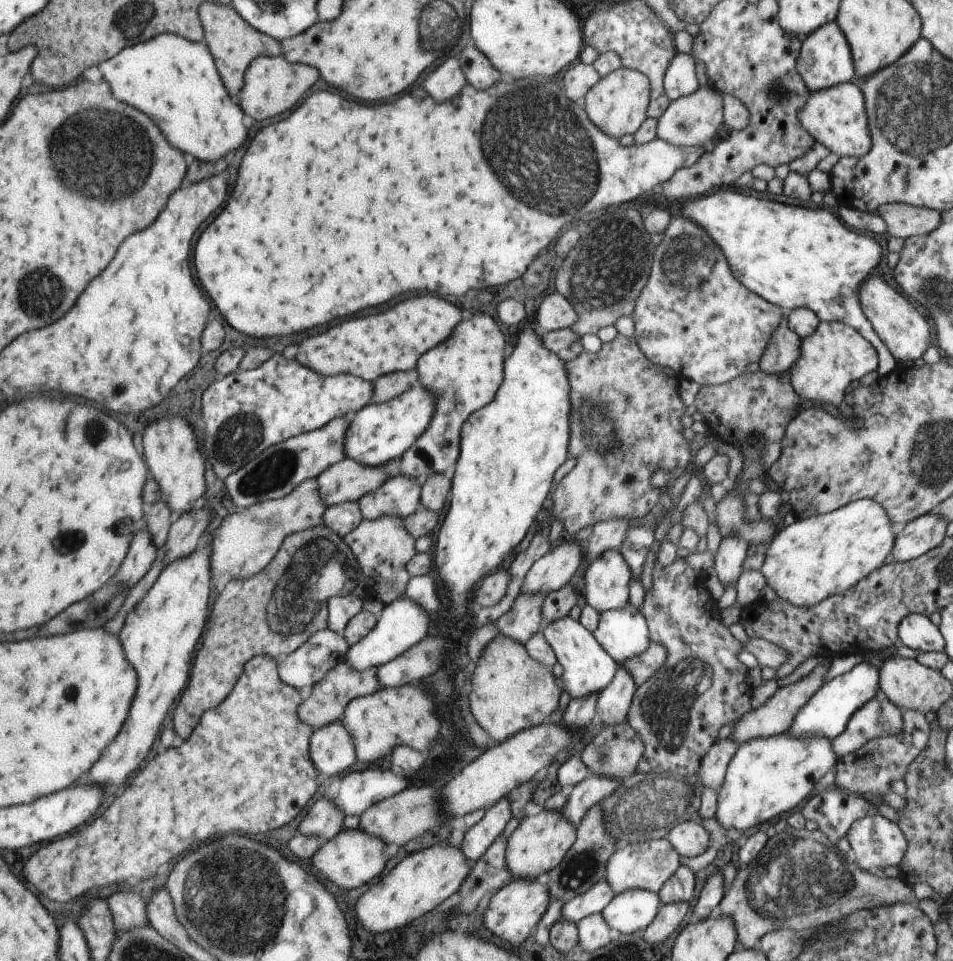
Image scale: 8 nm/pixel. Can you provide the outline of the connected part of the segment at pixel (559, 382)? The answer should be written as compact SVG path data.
M531 327L522 329L518 335L518 340L514 346L512 356L508 358L508 380L504 381L504 388L500 388L500 396L496 397L496 404L488 403L488 408L481 408L480 412L476 411L467 419L466 425L462 428L462 445L459 451L459 460L455 464L455 471L451 477L452 500L448 506L448 512L444 516L444 522L440 526L438 538L436 538L436 552L434 552L433 566L438 570L438 576L442 580L442 584L448 590L448 598L450 599L450 616L460 620L466 610L468 610L468 600L472 596L472 592L478 588L478 582L488 576L500 566L500 564L508 564L506 558L514 552L516 546L521 546L526 541L524 536L527 536L530 526L534 524L538 512L544 506L544 500L550 494L552 488L552 480L554 480L554 472L566 462L566 448L568 448L568 414L570 414L570 388L568 388L568 380L566 380L566 363L558 357L556 352L552 352L550 348L544 346L544 338L536 333Z

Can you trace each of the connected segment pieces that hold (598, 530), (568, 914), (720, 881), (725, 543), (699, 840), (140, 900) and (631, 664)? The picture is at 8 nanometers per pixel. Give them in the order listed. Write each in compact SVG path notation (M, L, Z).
M612 518L612 520L601 521L592 528L593 532L588 544L584 548L585 560L588 565L592 564L594 558L604 554L606 550L619 550L626 538L630 526L624 518Z
M605 879L601 880L588 892L578 894L572 900L565 902L562 906L562 917L570 922L580 922L586 916L601 913L615 896L616 892L610 888L610 884Z
M718 870L708 877L703 889L698 894L698 900L696 900L696 904L692 906L692 912L690 912L690 922L713 915L720 902L724 900L724 889L724 874Z
M736 536L722 538L715 554L714 568L717 577L724 586L737 584L738 578L743 574L744 560L747 558L749 543Z
M695 817L681 824L678 823L666 836L679 851L681 857L699 856L711 843L708 831Z
M120 892L110 900L110 908L115 916L117 932L132 932L136 928L144 928L151 924L148 904L142 894L136 892Z
M651 640L644 652L638 654L638 656L634 656L634 658L621 662L621 664L632 674L636 686L639 687L660 670L667 656L668 651L664 644Z

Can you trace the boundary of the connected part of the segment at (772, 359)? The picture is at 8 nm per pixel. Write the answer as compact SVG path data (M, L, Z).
M786 318L776 328L764 356L759 360L761 370L768 374L786 374L800 358L801 338L786 324Z

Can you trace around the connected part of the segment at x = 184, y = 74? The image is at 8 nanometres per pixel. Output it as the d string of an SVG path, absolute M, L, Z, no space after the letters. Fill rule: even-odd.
M178 34L158 36L152 42L144 42L132 48L126 48L120 56L112 58L108 64L102 64L104 76L110 82L118 100L132 104L134 108L148 114L166 134L172 146L178 146L182 152L193 154L204 162L218 162L230 152L242 148L250 136L248 114L240 101L231 95L211 48L206 41L190 42Z

